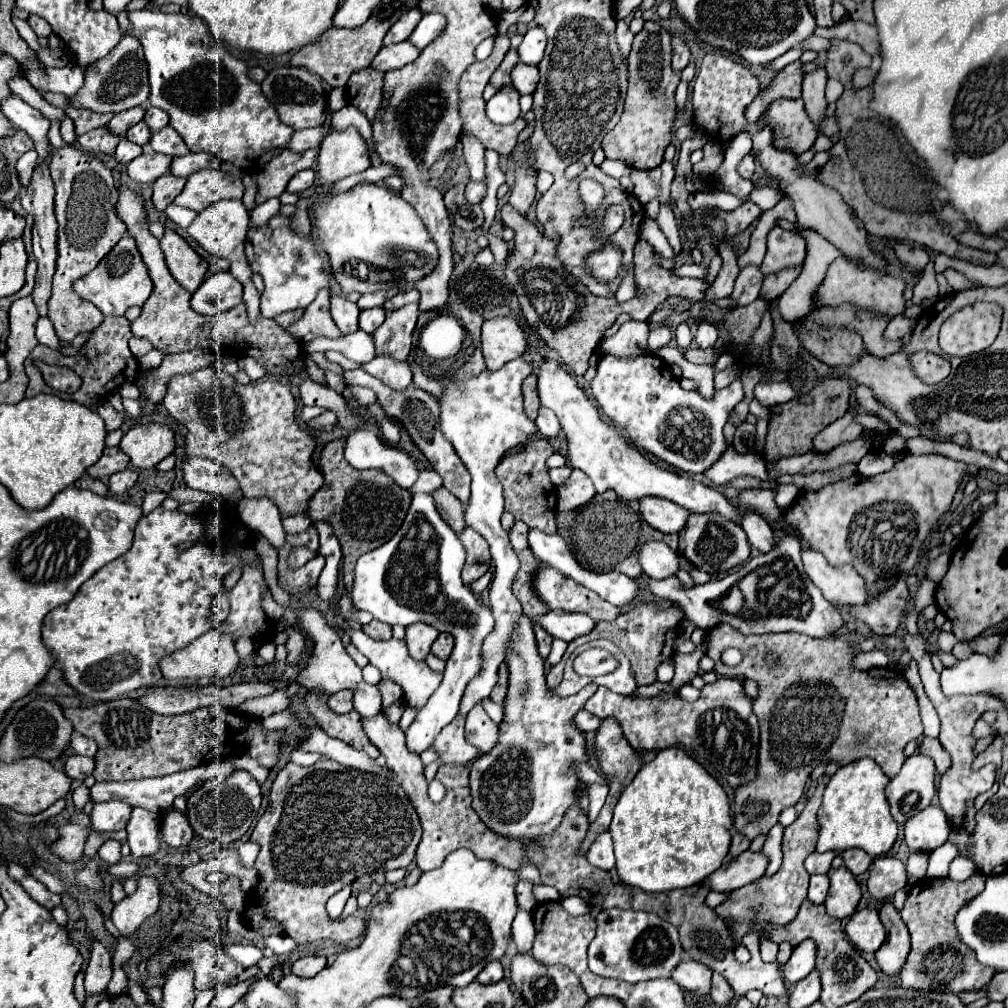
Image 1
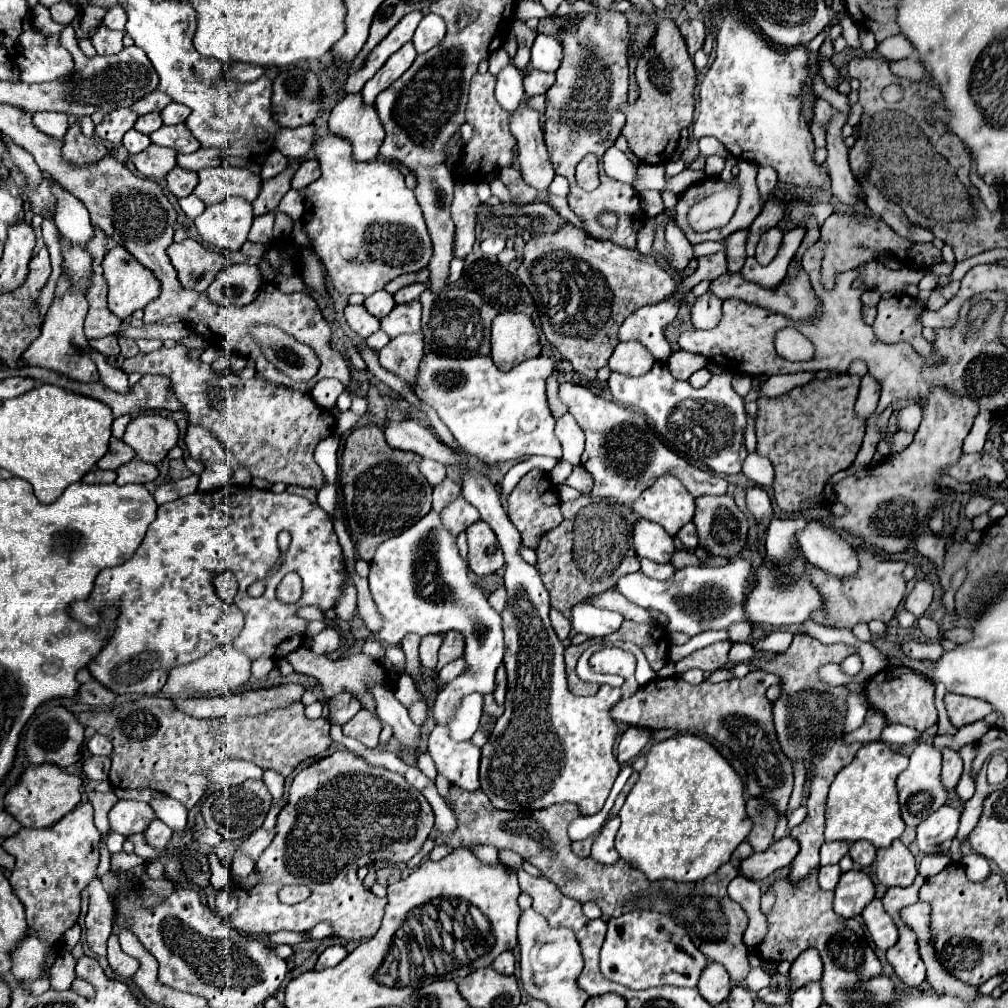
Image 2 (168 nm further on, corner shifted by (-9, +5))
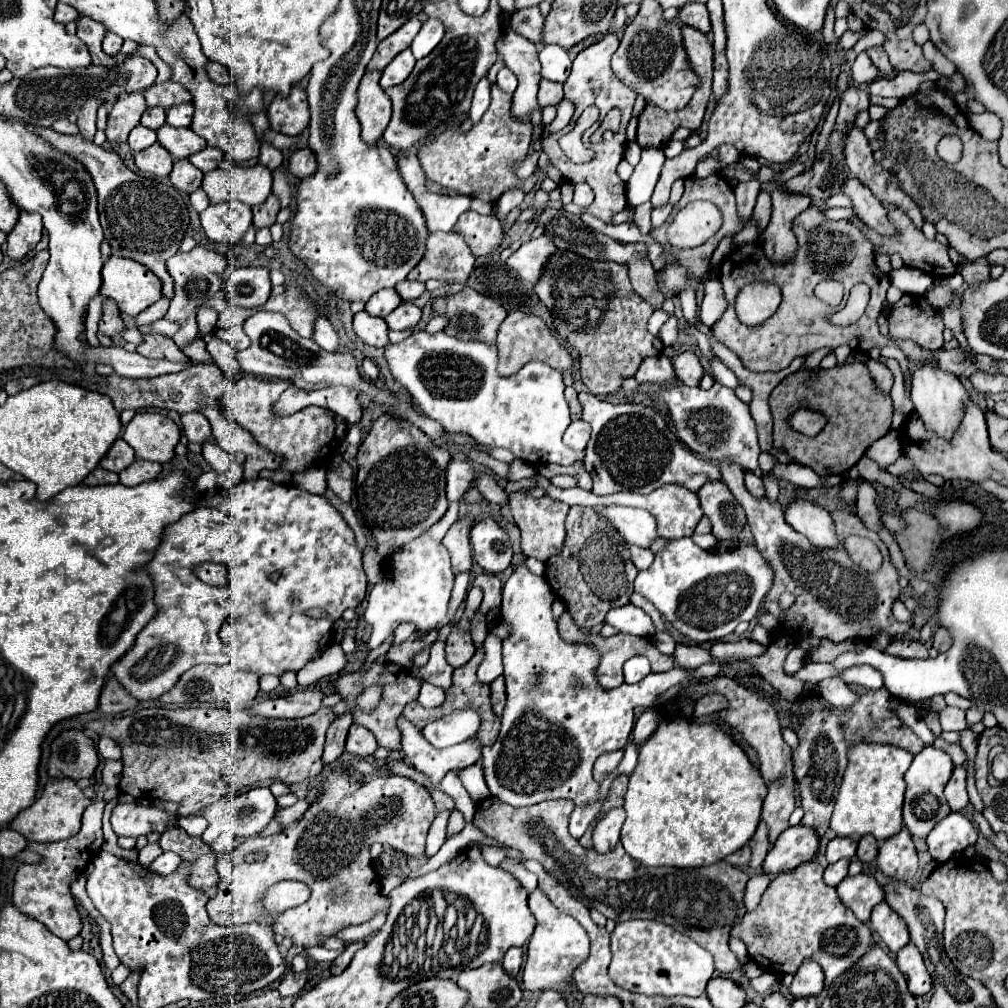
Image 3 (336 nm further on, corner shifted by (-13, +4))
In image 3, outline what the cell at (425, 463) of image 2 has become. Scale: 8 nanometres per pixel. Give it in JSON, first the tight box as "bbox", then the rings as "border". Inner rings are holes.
{"bbox":[447,459,477,501],"border":[[[455,459],[447,471],[447,499],[459,501],[477,477],[477,469],[469,459]]]}

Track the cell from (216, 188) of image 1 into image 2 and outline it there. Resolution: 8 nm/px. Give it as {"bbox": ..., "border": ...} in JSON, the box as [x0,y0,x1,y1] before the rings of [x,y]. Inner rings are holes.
{"bbox":[193,166,261,206],"border":[[[217,166],[199,172],[199,184],[195,186],[193,194],[199,196],[209,206],[229,196],[241,196],[253,202],[259,194],[259,188],[261,188],[261,178],[255,176],[249,168]]]}

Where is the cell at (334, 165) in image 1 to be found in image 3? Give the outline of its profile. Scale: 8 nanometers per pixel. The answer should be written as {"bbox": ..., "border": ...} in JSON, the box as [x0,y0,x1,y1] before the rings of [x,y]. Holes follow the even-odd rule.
{"bbox":[355,71,391,143],"border":[[[367,71],[359,87],[359,105],[355,109],[361,123],[361,137],[367,143],[377,143],[391,119],[391,101],[379,85],[381,71]]]}

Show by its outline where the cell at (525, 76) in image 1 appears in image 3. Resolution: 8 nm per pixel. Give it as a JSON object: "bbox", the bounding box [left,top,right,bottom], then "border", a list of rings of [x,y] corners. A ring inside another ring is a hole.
{"bbox":[539,79,563,107],"border":[[[541,79],[539,83],[539,107],[549,107],[549,105],[559,105],[563,99],[563,85],[561,83],[549,83],[547,79]]]}

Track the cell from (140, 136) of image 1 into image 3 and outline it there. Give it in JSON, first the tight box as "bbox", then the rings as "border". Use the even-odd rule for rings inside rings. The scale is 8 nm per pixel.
{"bbox":[141,107,165,129],"border":[[[147,107],[143,117],[141,117],[141,125],[149,127],[149,129],[159,129],[165,123],[165,109],[161,107]]]}

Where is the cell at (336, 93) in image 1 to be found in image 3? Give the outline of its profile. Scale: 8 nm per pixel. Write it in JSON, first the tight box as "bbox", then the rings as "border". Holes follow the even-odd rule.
{"bbox":[369,17,421,69],"border":[[[413,17],[403,27],[399,27],[393,35],[383,39],[379,43],[373,59],[369,61],[369,69],[385,69],[395,59],[395,55],[399,55],[403,49],[407,49],[411,45],[411,41],[419,33],[419,29],[421,29],[421,21],[417,17]]]}

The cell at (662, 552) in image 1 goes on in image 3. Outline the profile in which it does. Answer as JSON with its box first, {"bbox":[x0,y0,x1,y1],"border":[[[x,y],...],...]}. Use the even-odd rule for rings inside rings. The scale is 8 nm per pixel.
{"bbox":[597,505,657,547],"border":[[[609,505],[599,509],[597,515],[601,519],[607,519],[627,543],[649,547],[657,539],[657,523],[645,509]]]}

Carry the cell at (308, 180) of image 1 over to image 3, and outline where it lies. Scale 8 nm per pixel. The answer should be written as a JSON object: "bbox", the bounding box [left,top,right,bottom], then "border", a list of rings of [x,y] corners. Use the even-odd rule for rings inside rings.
{"bbox":[289,149,317,179],"border":[[[297,149],[291,153],[289,157],[289,173],[303,179],[303,177],[309,177],[313,175],[317,169],[317,161],[315,161],[315,155],[311,149]]]}

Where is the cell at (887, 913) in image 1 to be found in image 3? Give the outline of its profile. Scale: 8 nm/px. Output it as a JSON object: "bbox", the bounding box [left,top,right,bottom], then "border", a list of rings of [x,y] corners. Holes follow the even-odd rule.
{"bbox":[897,943,933,997],"border":[[[913,943],[905,945],[897,953],[897,965],[899,965],[903,977],[907,979],[911,995],[917,997],[917,995],[925,995],[925,993],[931,991],[931,987],[933,987],[931,975],[927,973],[923,957],[921,957],[921,953],[917,951],[917,947]]]}

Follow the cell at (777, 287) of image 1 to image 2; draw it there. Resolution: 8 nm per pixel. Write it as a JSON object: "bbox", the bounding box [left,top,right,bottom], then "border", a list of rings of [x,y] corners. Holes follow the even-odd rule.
{"bbox":[821,214,941,288],"border":[[[831,214],[825,224],[821,226],[821,242],[825,242],[825,250],[823,250],[823,268],[821,268],[821,282],[825,288],[833,286],[835,282],[835,274],[837,272],[845,272],[845,270],[853,270],[855,266],[859,266],[861,262],[869,262],[875,258],[877,252],[883,254],[897,254],[909,248],[917,248],[923,262],[917,262],[917,266],[921,268],[931,268],[933,264],[941,262],[941,250],[937,250],[933,244],[913,244],[901,236],[897,236],[889,226],[885,226],[885,222],[877,220],[877,218],[865,218],[865,216],[845,216],[845,214]]]}

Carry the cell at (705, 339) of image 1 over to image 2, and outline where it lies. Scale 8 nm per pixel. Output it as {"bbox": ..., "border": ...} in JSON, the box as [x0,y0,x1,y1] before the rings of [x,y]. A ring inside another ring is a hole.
{"bbox":[691,294,721,330],"border":[[[703,294],[697,298],[695,306],[691,308],[691,322],[695,328],[711,330],[721,320],[721,300],[713,298],[713,294]]]}

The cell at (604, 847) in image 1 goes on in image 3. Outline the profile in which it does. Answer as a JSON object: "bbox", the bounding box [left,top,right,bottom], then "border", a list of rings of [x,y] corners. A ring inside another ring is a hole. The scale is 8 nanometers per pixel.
{"bbox":[593,807,625,853],"border":[[[615,807],[613,811],[607,811],[597,821],[597,825],[593,829],[593,847],[599,853],[607,853],[617,845],[623,821],[625,821],[625,809],[623,807]]]}

